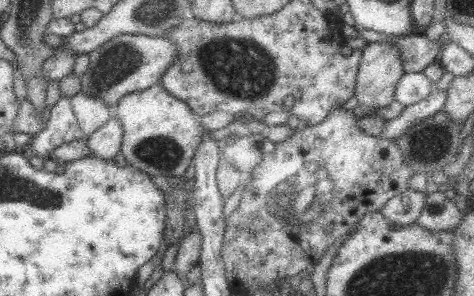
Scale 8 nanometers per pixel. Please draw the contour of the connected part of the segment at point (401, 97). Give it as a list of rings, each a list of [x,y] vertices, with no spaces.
[[[422,72],[403,73],[393,90],[393,101],[403,107],[413,105],[417,101],[423,101],[433,89],[434,85]]]

